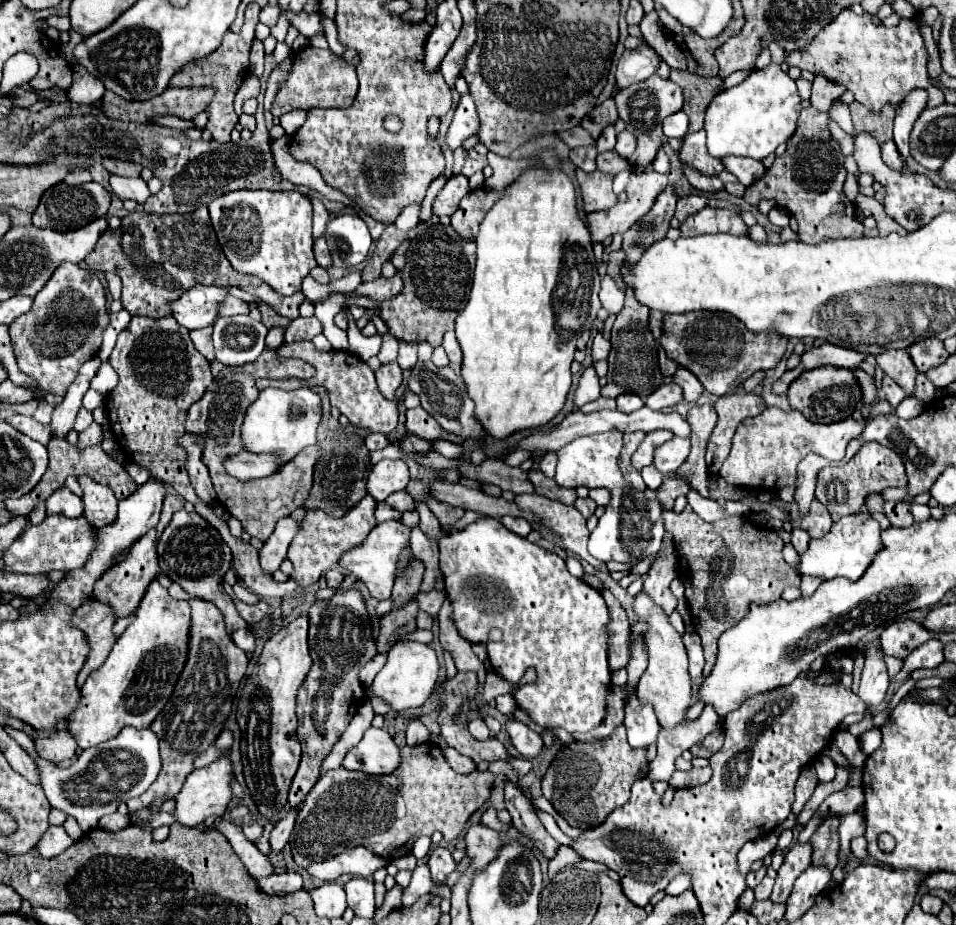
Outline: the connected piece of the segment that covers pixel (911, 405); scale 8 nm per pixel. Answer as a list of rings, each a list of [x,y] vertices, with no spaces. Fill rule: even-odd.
[[[908,397],[908,401],[902,401],[898,407],[896,407],[896,415],[900,419],[910,419],[910,417],[916,417],[920,415],[920,411],[924,409],[924,403],[918,401],[916,397]]]

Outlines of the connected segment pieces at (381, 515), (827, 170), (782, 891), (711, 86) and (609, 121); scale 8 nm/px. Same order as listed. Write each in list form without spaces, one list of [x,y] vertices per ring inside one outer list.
[[[378,503],[378,507],[376,507],[376,521],[378,521],[378,523],[390,521],[390,519],[400,519],[400,517],[402,517],[402,515],[396,513],[396,511],[392,511],[386,503]]]
[[[828,127],[822,149],[816,149],[814,133],[804,135],[800,131],[788,139],[788,149],[782,157],[776,157],[772,167],[760,181],[750,185],[744,199],[756,205],[760,199],[770,199],[778,207],[790,211],[798,221],[798,237],[806,243],[818,243],[830,237],[864,237],[864,225],[856,219],[856,205],[850,203],[842,191],[846,169],[842,167],[842,151],[832,141]]]
[[[806,841],[806,843],[792,843],[792,847],[784,855],[782,867],[778,869],[776,885],[774,885],[774,891],[770,895],[772,901],[784,903],[788,899],[794,881],[798,879],[798,875],[802,871],[808,869],[810,859],[812,859],[812,843],[810,841]]]
[[[672,71],[670,79],[678,83],[684,91],[682,111],[690,117],[690,131],[704,127],[704,111],[710,105],[710,101],[718,95],[724,81],[720,77],[698,77],[688,71]]]
[[[606,99],[602,105],[594,107],[594,111],[588,113],[588,115],[582,119],[582,127],[584,127],[594,139],[598,139],[608,125],[614,125],[614,123],[616,123],[616,119],[618,119],[618,111],[616,111],[616,105],[614,105],[614,99]]]

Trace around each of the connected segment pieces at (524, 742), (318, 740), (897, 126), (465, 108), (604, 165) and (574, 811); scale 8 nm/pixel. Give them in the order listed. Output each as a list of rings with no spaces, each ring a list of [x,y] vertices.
[[[512,719],[506,725],[506,731],[508,731],[510,739],[512,739],[512,745],[516,747],[516,751],[524,759],[534,759],[534,757],[538,757],[542,753],[542,747],[544,747],[542,737],[538,733],[530,731],[526,725],[522,725],[522,723],[518,723],[518,721]]]
[[[348,589],[344,593],[336,593],[326,603],[314,603],[308,609],[310,617],[310,655],[314,659],[306,681],[298,689],[296,715],[298,715],[298,739],[302,743],[302,761],[296,771],[296,779],[292,779],[292,787],[288,793],[288,803],[302,803],[304,795],[314,787],[320,777],[322,759],[332,751],[334,743],[346,731],[350,719],[358,713],[358,707],[366,701],[364,685],[358,677],[358,671],[374,659],[376,639],[372,635],[368,609],[364,597],[358,589]]]
[[[912,91],[904,103],[898,107],[896,111],[896,119],[894,119],[894,143],[898,147],[898,153],[902,155],[904,163],[906,159],[910,157],[910,145],[908,145],[908,139],[910,139],[910,131],[912,131],[912,125],[914,121],[918,119],[918,115],[922,113],[922,109],[926,107],[926,101],[928,101],[928,95],[926,91]]]
[[[460,95],[454,119],[446,133],[446,145],[452,149],[460,147],[464,139],[476,133],[476,129],[478,129],[478,115],[476,115],[474,101],[470,95]]]
[[[606,151],[606,153],[598,155],[596,163],[598,163],[598,171],[604,171],[606,175],[616,175],[628,167],[628,161],[622,159],[616,151]]]
[[[618,727],[608,739],[592,743],[568,743],[552,761],[542,779],[542,793],[554,809],[572,825],[592,829],[630,799],[630,787],[636,779],[648,775],[646,751],[632,749],[626,741],[626,729]]]

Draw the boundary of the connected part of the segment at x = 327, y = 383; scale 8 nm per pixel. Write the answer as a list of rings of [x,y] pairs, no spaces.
[[[310,341],[300,343],[286,343],[278,349],[280,357],[298,357],[306,363],[310,363],[316,369],[316,375],[312,379],[289,378],[282,380],[258,379],[258,389],[266,387],[282,388],[290,391],[302,387],[322,386],[328,389],[330,401],[334,407],[340,409],[342,415],[350,419],[350,423],[356,423],[360,427],[368,427],[376,433],[390,433],[398,425],[398,405],[390,399],[384,399],[376,387],[374,371],[356,355],[350,351],[318,351]]]

